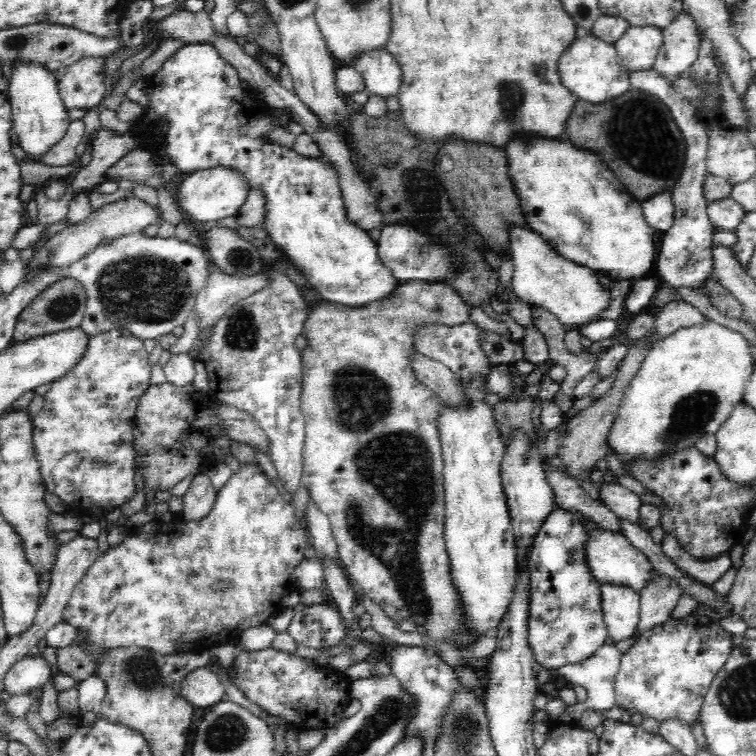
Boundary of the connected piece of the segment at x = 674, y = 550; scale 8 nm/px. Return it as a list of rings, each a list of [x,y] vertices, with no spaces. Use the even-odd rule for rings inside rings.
[[[664,534],[664,538],[660,543],[663,553],[678,566],[678,568],[687,574],[688,577],[700,581],[700,583],[715,583],[722,577],[724,572],[730,568],[732,561],[730,560],[730,550],[724,550],[720,554],[714,554],[714,558],[693,558],[677,540],[674,534]]]

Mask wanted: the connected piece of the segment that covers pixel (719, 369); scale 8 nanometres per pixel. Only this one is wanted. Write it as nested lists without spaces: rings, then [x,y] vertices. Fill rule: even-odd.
[[[704,321],[680,327],[674,334],[654,343],[634,375],[629,388],[622,394],[618,416],[606,436],[608,449],[626,469],[640,461],[671,457],[679,450],[694,447],[704,435],[715,435],[734,407],[742,401],[742,394],[752,376],[752,356],[746,340],[738,332],[732,332],[715,321]]]

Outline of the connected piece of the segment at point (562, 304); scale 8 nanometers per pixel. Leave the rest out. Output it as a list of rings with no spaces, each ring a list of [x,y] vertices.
[[[510,225],[509,229],[512,262],[514,266],[511,288],[521,302],[530,302],[538,307],[549,310],[558,317],[558,322],[561,324],[584,324],[584,322],[590,322],[592,318],[596,318],[596,316],[608,306],[610,293],[602,289],[602,285],[598,283],[598,278],[596,278],[596,275],[594,275],[590,269],[575,264],[575,262],[558,255],[554,247],[550,247],[550,245],[534,230],[530,229],[528,225]]]

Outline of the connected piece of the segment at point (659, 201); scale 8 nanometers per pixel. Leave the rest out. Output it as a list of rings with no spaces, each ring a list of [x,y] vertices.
[[[664,190],[650,196],[641,203],[641,209],[646,222],[656,231],[666,233],[666,230],[672,226],[674,203],[670,191]]]

